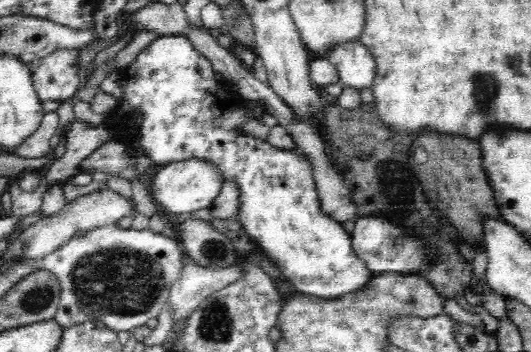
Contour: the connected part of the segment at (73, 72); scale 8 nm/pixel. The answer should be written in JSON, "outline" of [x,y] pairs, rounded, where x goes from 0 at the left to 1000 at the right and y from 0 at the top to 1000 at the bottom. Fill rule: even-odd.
{"outline":[[[149,136],[104,142],[72,170],[58,219],[77,293],[121,290],[151,253],[147,153]]]}

